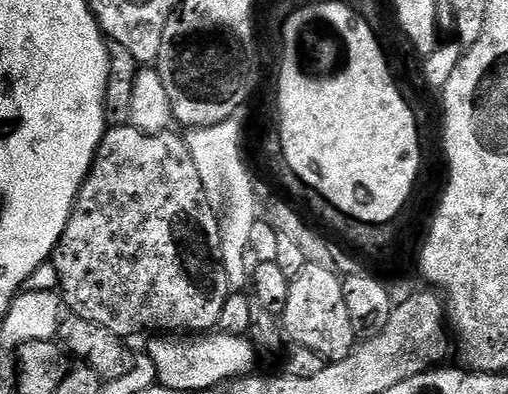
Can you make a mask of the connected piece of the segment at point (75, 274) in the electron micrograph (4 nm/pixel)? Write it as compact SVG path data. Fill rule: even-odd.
M130 123L108 128L103 134L99 149L95 152L95 161L87 172L83 186L79 189L79 197L71 212L69 223L55 248L53 263L59 272L58 288L62 300L72 314L94 321L101 328L107 328L122 339L129 339L134 333L151 331L211 331L216 328L221 319L221 311L227 298L233 292L233 278L227 271L223 258L223 231L221 217L215 214L211 201L207 198L207 189L203 186L203 177L199 174L199 165L191 154L191 149L175 134L175 131L161 133L146 133Z

